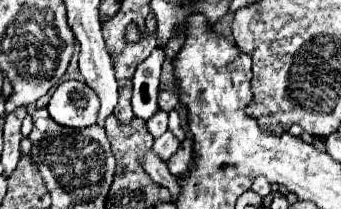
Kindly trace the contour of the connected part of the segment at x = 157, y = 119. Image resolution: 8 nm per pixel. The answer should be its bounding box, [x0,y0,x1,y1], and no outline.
[148,110,168,138]

